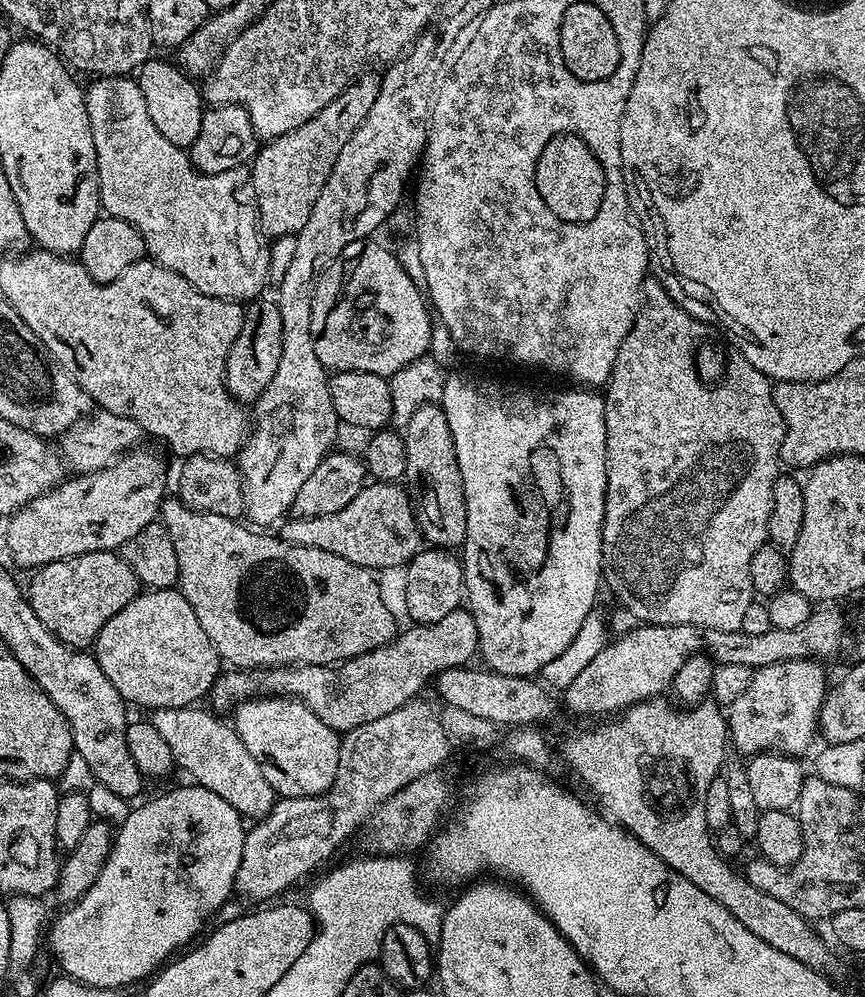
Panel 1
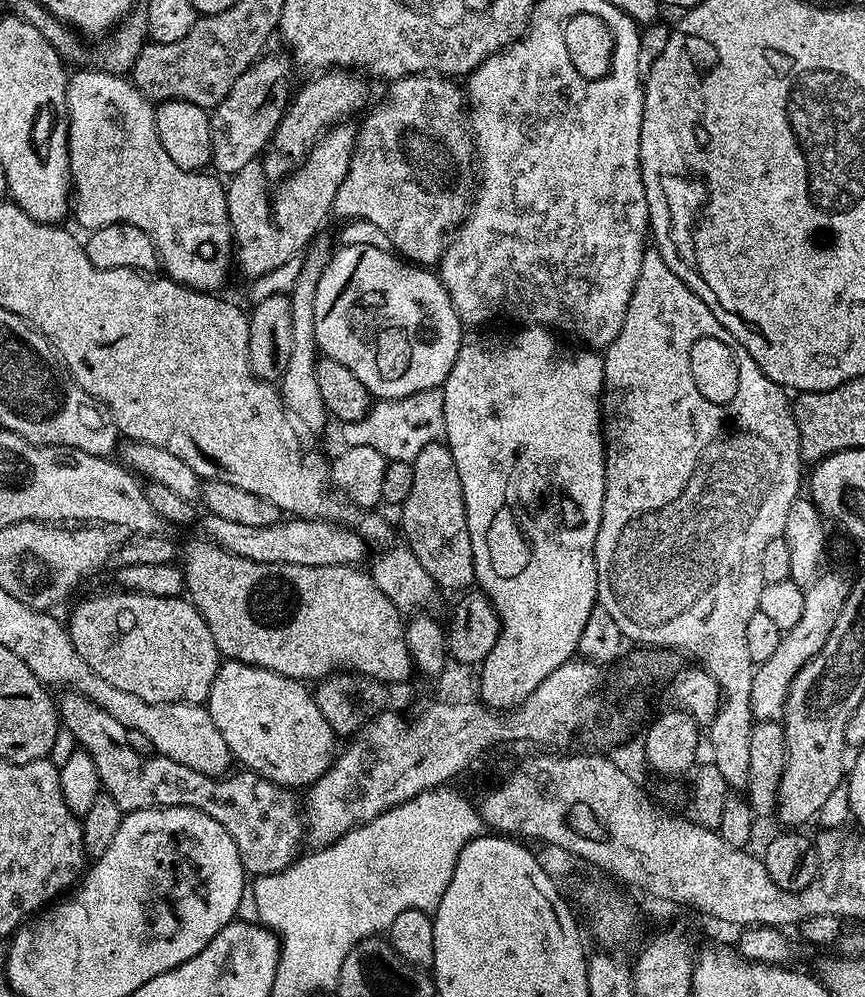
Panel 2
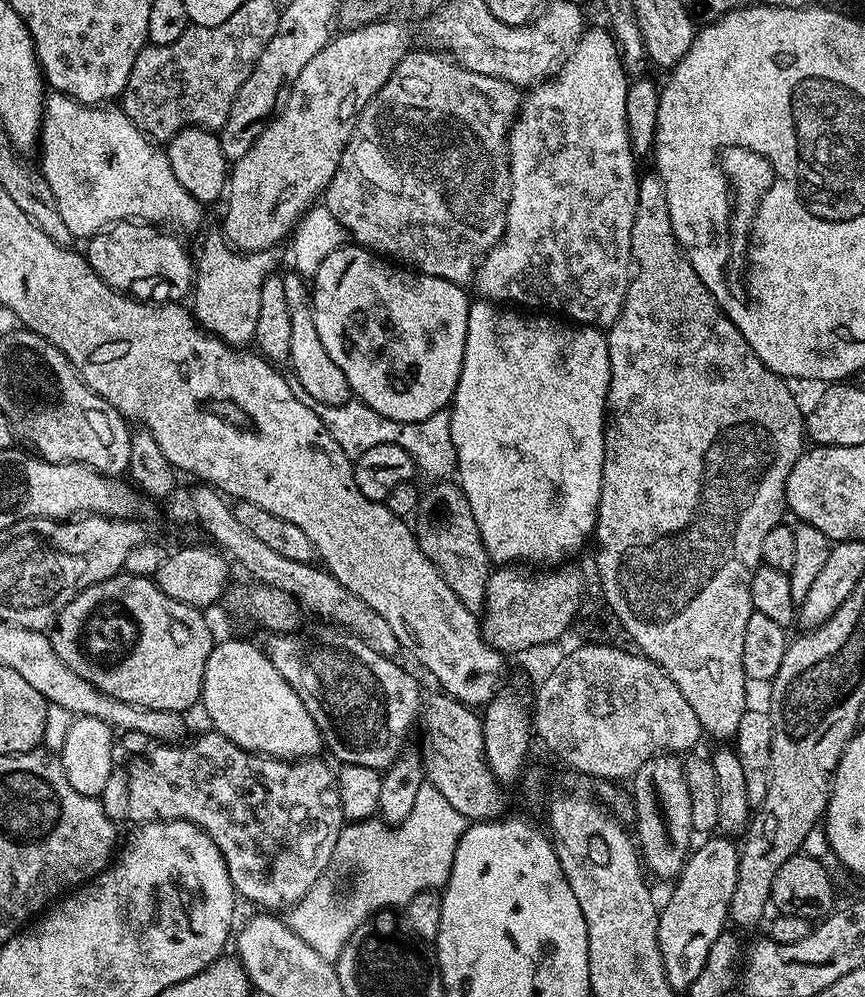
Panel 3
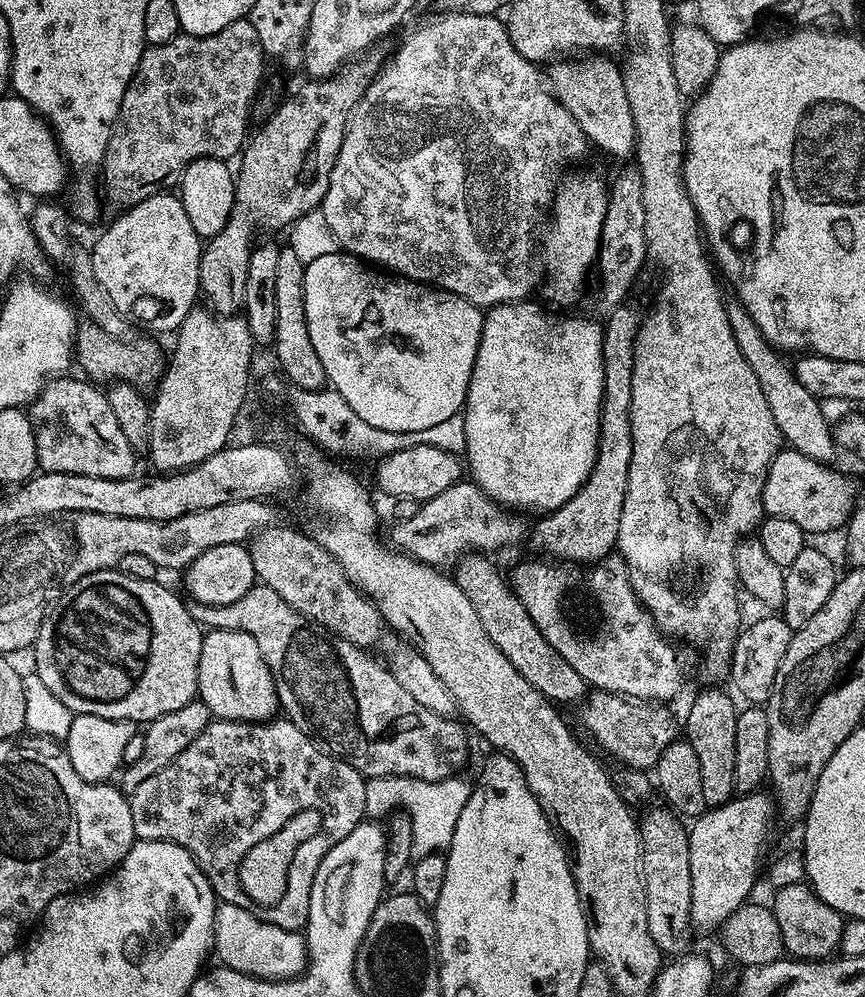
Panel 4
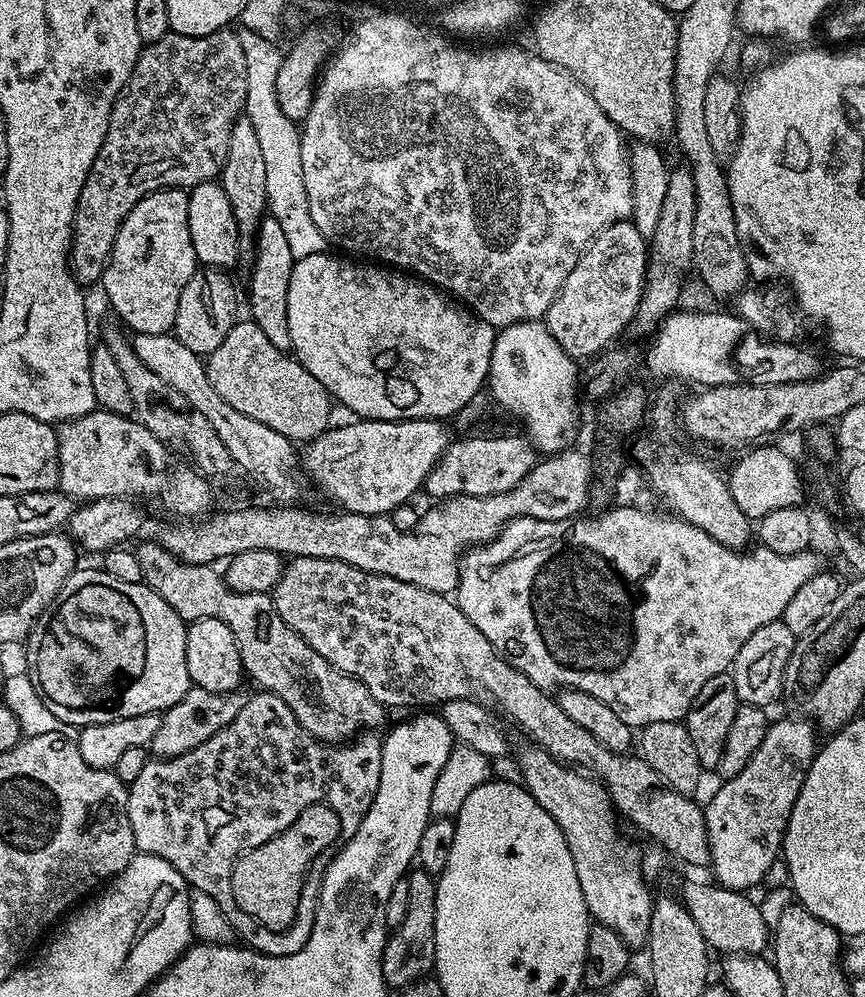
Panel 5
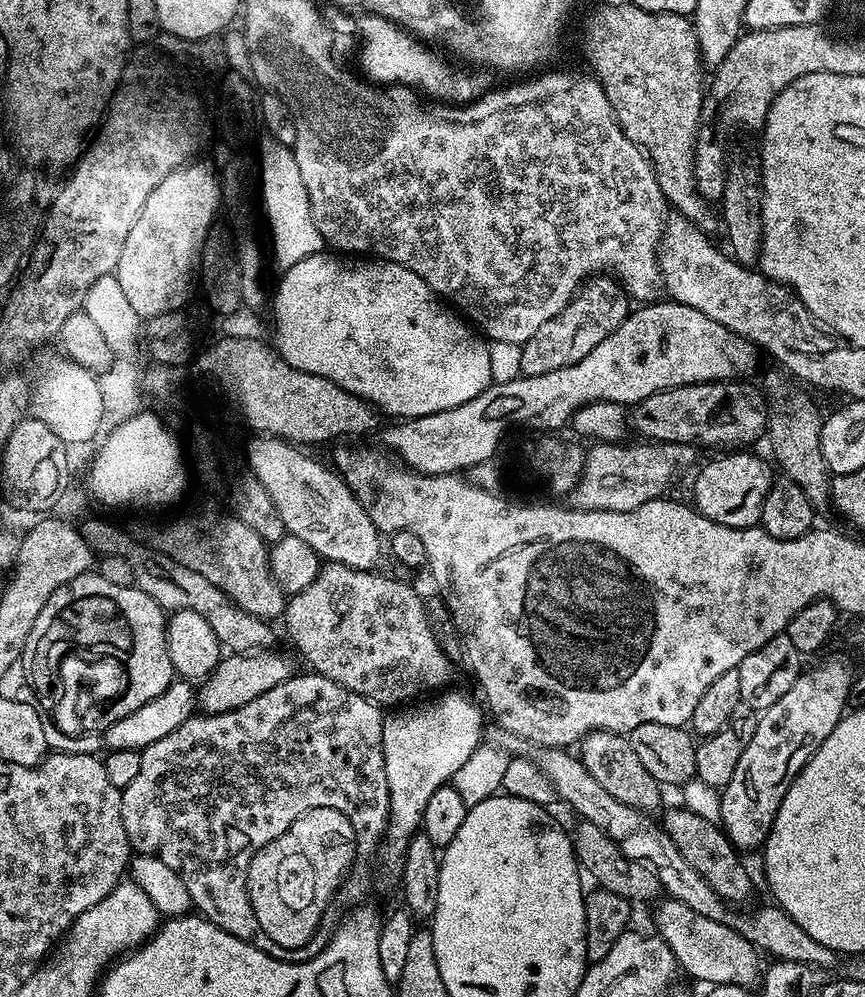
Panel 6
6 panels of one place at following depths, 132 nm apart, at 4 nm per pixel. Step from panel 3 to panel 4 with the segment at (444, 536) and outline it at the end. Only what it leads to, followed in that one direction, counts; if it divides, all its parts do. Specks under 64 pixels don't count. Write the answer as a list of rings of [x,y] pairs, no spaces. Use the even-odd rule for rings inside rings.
[[[468,554],[464,558],[460,565],[455,565],[454,579],[466,598],[470,598],[470,606],[474,606],[478,622],[482,622],[486,634],[490,634],[490,642],[494,642],[494,646],[498,646],[498,650],[510,658],[514,670],[518,670],[518,674],[522,674],[522,678],[526,678],[526,682],[530,682],[530,686],[538,689],[546,699],[560,706],[572,704],[575,700],[583,701],[586,685],[582,674],[578,674],[578,670],[574,670],[574,666],[570,666],[570,662],[566,662],[566,658],[562,658],[562,654],[558,654],[558,650],[554,650],[554,646],[542,638],[542,630],[534,626],[534,618],[530,618],[526,606],[522,606],[512,591],[505,573],[503,576],[488,561],[491,559],[487,555]]]

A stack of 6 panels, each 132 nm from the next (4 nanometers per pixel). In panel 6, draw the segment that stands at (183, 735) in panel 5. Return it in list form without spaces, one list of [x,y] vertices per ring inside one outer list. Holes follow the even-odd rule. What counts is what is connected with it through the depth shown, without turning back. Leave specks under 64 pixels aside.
[[[257,650],[247,654],[225,655],[216,665],[216,669],[209,676],[205,676],[199,685],[196,692],[199,711],[203,715],[213,716],[238,710],[238,706],[246,706],[246,702],[254,702],[254,698],[266,694],[266,690],[274,690],[274,686],[282,686],[282,682],[297,675],[298,668],[286,653],[272,651]]]

